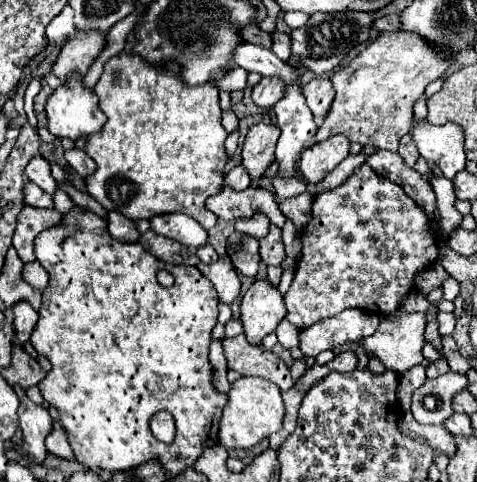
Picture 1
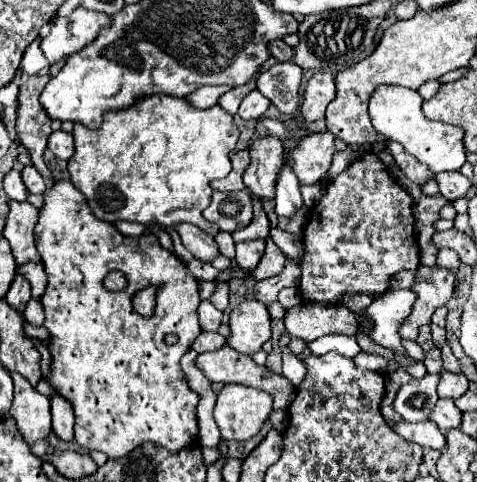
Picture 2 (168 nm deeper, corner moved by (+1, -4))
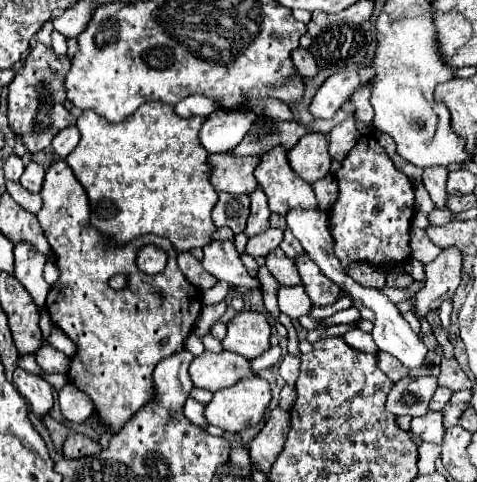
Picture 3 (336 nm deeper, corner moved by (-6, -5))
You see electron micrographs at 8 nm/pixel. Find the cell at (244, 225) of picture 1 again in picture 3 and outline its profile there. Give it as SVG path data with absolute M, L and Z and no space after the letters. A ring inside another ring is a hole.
M261 187L251 191L249 199L251 199L251 213L247 219L247 229L245 229L247 237L267 231L269 229L269 215L271 215L269 205L267 205L267 197Z

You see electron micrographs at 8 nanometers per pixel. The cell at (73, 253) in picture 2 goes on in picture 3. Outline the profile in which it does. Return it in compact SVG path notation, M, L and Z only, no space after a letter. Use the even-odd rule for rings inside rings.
M63 159L47 169L41 197L43 207L37 219L61 271L59 281L49 291L47 311L51 321L77 345L69 379L95 403L89 421L99 433L103 431L99 421L109 423L113 433L117 433L153 397L151 371L155 365L183 349L201 311L201 293L177 267L177 251L171 241L157 235L143 235L131 241L131 245L123 245L123 249L103 241L103 235L89 225L87 193ZM145 245L157 245L167 253L169 259L163 273L147 275L137 269L137 251ZM117 273L127 277L127 287L109 287L107 281Z

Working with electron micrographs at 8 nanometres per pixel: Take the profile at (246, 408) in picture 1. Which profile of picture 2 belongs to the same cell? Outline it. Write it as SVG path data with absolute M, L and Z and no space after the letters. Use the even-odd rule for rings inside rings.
M226 384L218 392L214 420L226 442L246 442L260 432L272 410L272 396L268 392L242 384Z

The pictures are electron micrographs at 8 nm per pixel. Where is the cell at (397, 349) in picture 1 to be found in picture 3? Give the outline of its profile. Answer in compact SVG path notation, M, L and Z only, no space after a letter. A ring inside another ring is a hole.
M445 247L431 263L425 265L425 287L417 293L415 315L425 317L431 309L437 309L443 301L451 299L461 281L461 251L457 247Z

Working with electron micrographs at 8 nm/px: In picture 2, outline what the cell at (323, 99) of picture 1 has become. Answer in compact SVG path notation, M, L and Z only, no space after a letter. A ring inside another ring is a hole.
M316 72L308 80L308 86L302 96L302 106L300 106L300 112L302 112L302 118L306 120L306 124L324 118L326 106L334 98L334 90L336 88L334 88L332 72Z

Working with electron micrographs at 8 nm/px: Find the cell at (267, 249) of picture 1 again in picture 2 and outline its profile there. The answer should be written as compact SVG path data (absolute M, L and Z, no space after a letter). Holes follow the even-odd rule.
M266 238L264 256L262 256L260 264L258 264L256 270L254 270L256 280L266 280L266 278L270 278L270 276L276 276L276 272L280 272L280 270L284 268L284 262L286 262L284 252L282 252L270 238Z

